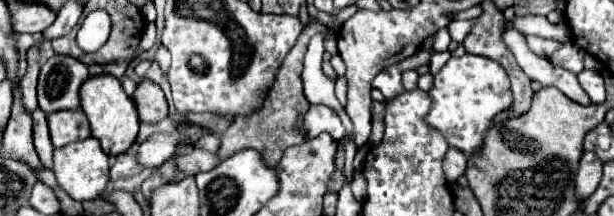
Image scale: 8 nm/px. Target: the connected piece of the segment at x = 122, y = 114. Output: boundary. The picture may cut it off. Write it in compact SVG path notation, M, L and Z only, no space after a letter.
M108 73L88 77L80 87L80 107L86 113L92 129L92 137L96 137L106 155L124 153L138 135L138 113L132 99L124 93L120 81Z

